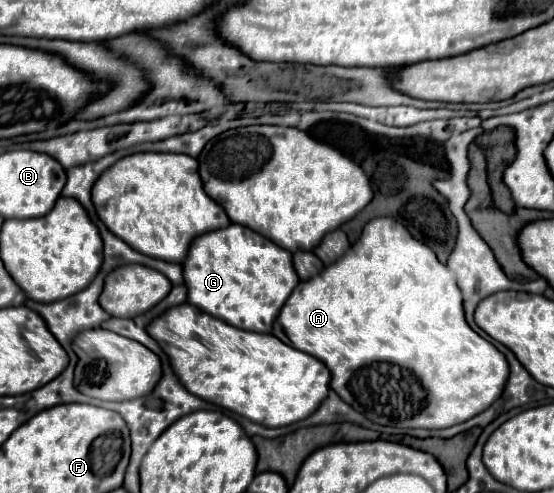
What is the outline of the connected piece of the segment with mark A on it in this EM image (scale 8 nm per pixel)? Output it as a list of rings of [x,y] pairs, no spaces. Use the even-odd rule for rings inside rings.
[[[377,217],[363,227],[359,241],[337,263],[293,289],[273,325],[273,335],[323,361],[331,371],[333,391],[373,423],[445,429],[495,403],[509,377],[505,355],[467,325],[461,303],[453,271],[437,259],[433,249],[417,241],[401,221]]]

